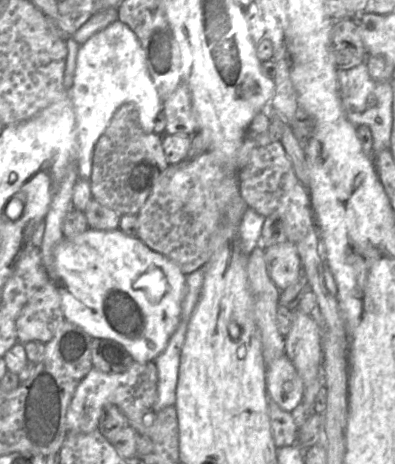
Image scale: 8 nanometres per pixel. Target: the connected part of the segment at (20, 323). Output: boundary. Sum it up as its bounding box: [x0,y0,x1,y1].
[16,280,64,342]

